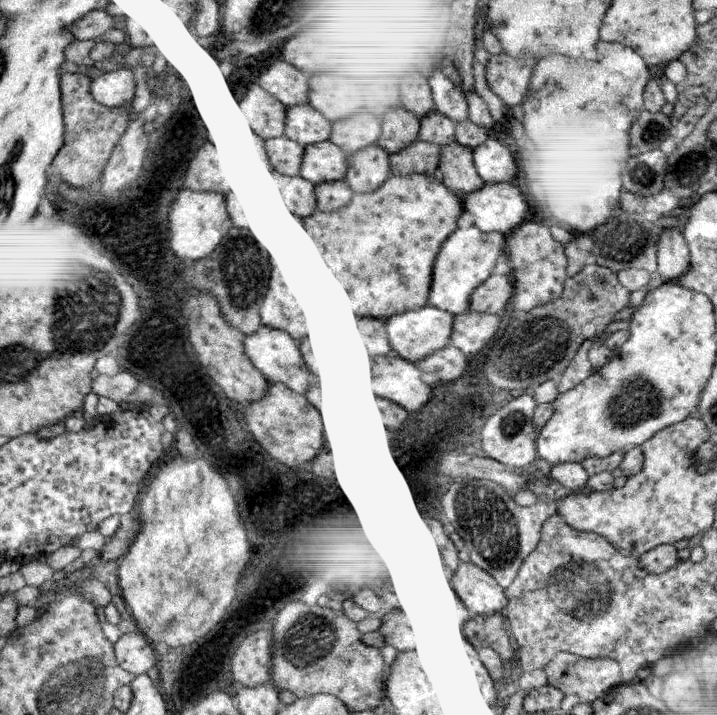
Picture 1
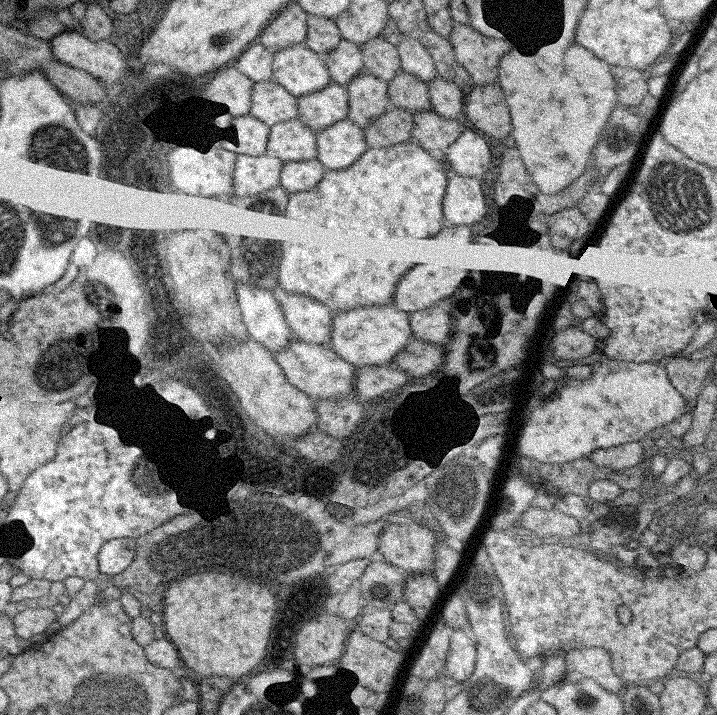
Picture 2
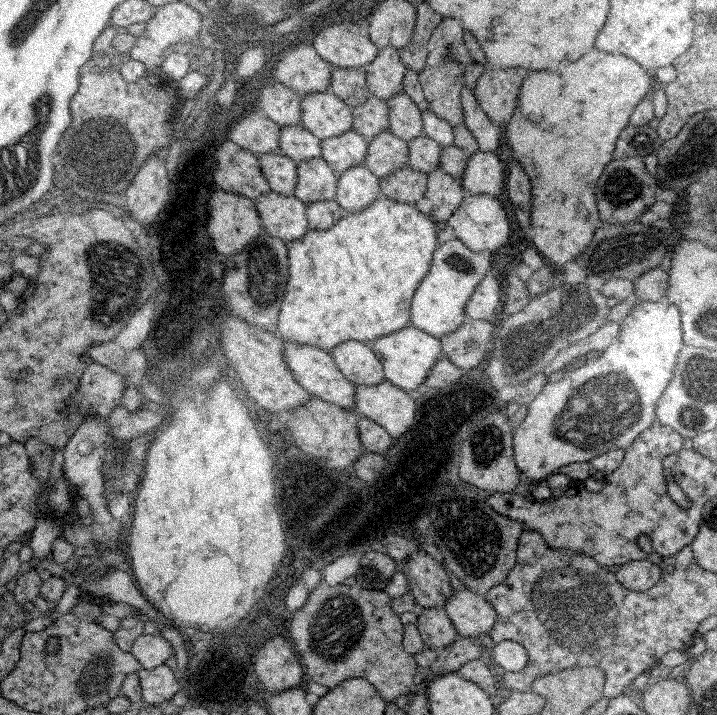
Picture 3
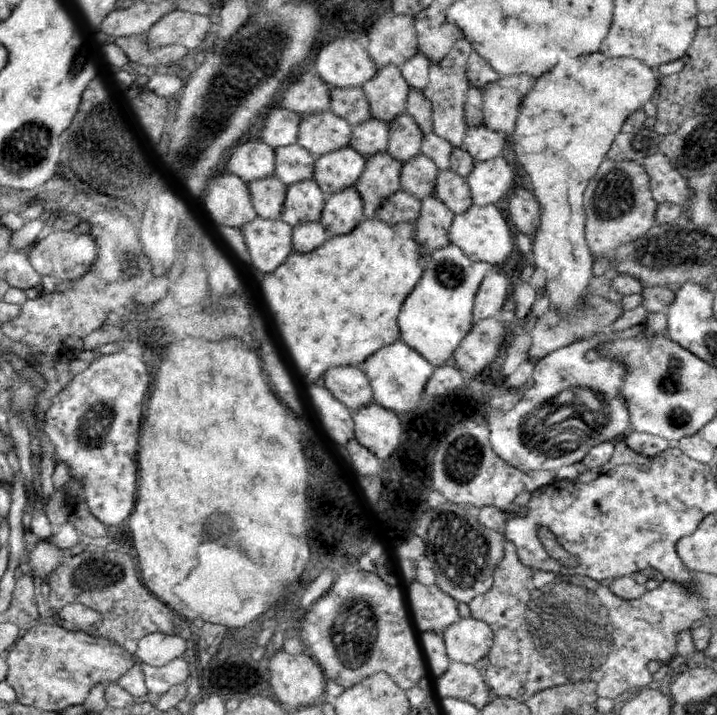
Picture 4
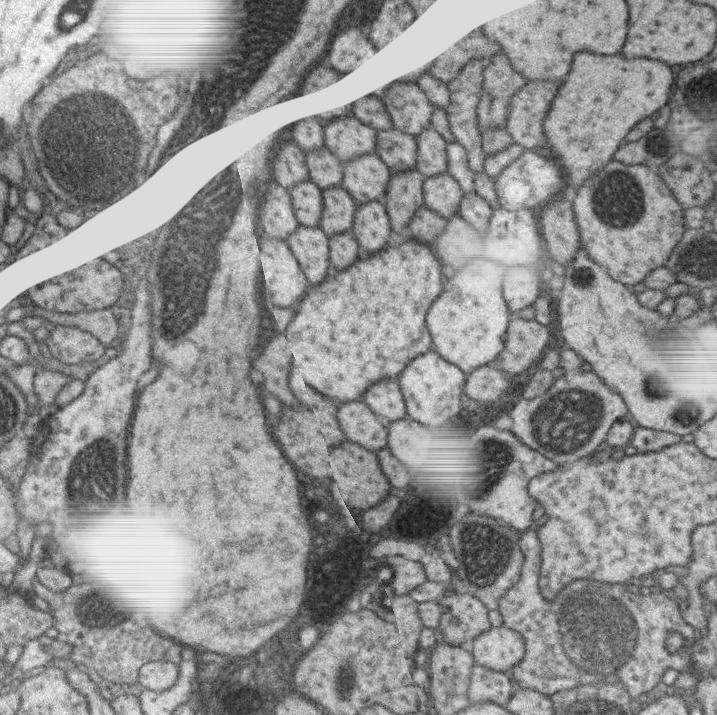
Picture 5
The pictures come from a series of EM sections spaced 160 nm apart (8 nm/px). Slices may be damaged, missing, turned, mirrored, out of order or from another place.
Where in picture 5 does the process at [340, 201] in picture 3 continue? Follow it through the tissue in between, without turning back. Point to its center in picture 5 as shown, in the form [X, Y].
[371, 228]

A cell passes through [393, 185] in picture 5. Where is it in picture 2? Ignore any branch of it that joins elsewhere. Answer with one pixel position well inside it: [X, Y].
[366, 94]

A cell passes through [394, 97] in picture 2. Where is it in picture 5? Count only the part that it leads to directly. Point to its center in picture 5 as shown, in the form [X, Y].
[441, 194]

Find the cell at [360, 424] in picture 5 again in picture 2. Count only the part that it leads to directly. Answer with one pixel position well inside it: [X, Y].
[263, 319]

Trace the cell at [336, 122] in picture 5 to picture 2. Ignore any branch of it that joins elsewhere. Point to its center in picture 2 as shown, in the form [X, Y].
[298, 70]

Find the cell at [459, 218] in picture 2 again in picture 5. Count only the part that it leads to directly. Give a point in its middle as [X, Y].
[512, 240]

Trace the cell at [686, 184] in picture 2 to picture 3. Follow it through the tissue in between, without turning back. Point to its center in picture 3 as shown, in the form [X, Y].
[700, 287]

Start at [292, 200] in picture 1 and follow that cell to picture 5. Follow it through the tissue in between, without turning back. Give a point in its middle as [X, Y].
[311, 246]

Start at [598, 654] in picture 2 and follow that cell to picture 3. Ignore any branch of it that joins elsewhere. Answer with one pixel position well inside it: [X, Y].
[567, 694]

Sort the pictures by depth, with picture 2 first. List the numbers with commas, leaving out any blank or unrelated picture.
2, 1, 3, 4, 5

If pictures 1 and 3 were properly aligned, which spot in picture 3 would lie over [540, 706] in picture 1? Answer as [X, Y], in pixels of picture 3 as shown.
[527, 713]

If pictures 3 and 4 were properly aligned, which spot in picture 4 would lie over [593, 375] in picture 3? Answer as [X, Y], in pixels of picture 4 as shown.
[582, 381]

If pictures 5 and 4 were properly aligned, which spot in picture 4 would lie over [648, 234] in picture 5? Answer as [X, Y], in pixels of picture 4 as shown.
[633, 231]

